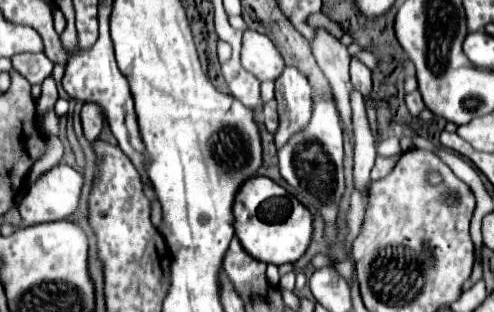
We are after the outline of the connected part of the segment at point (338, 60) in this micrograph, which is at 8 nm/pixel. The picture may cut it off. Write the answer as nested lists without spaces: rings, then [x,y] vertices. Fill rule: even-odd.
[[[324,29],[316,33],[316,41],[312,43],[312,53],[316,57],[318,67],[322,69],[324,77],[330,83],[340,121],[344,125],[344,133],[348,135],[350,143],[354,145],[354,125],[352,125],[352,107],[350,107],[350,93],[352,93],[352,81],[350,81],[350,55],[344,45],[338,43],[336,37],[328,35]]]

